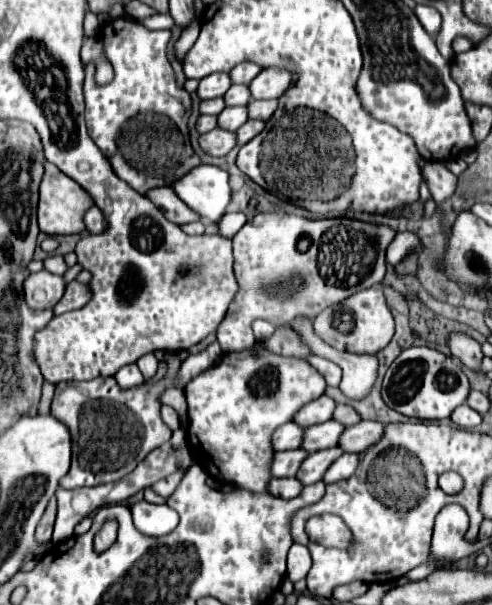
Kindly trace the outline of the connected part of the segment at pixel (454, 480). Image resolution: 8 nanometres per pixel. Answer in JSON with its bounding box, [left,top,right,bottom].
[438,473,463,494]

